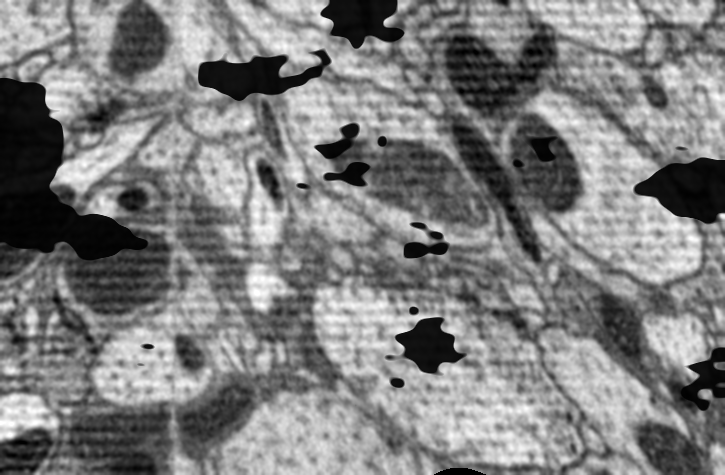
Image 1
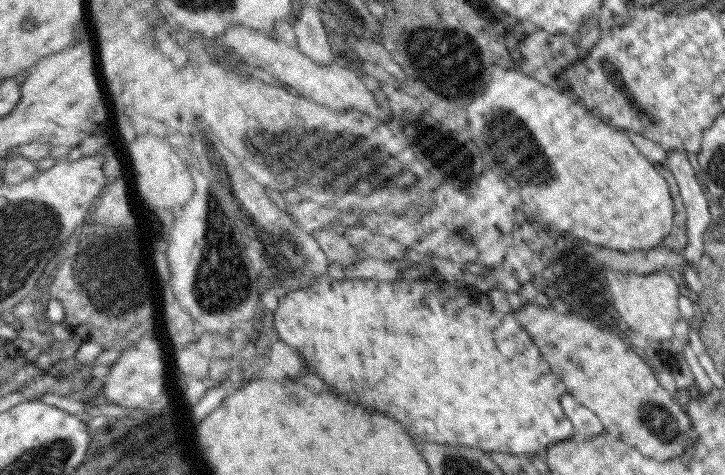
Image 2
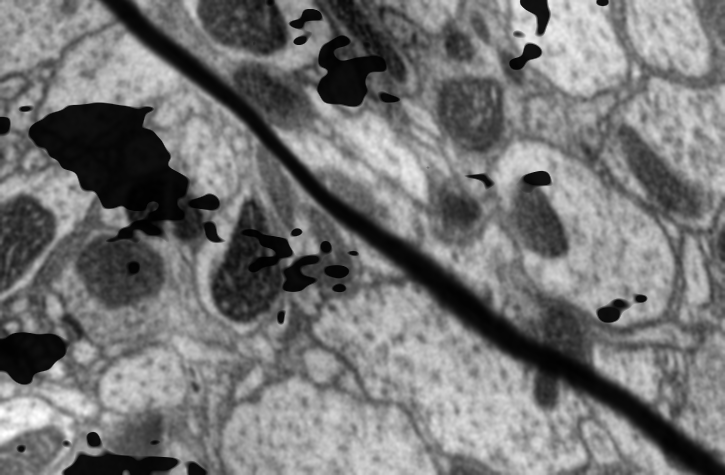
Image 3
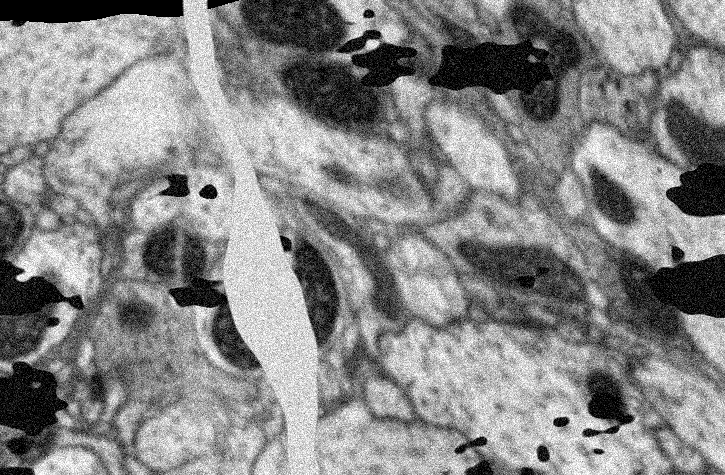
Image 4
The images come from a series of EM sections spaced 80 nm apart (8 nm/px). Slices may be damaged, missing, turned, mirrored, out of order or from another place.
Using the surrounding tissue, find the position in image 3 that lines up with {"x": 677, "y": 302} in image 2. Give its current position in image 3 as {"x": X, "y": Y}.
{"x": 662, "y": 391}

